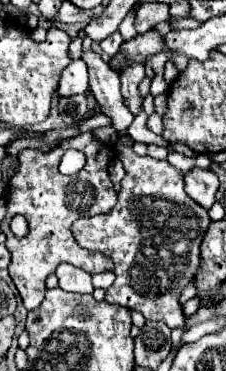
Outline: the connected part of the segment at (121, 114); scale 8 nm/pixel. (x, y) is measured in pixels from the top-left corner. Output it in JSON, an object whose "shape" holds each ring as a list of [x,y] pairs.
{"shape":[[[83,49],[81,59],[87,63],[89,69],[89,89],[93,91],[101,111],[111,117],[113,127],[119,135],[127,133],[127,127],[133,121],[133,113],[123,105],[119,75],[109,69],[109,65],[101,59],[99,53],[93,49]]]}

